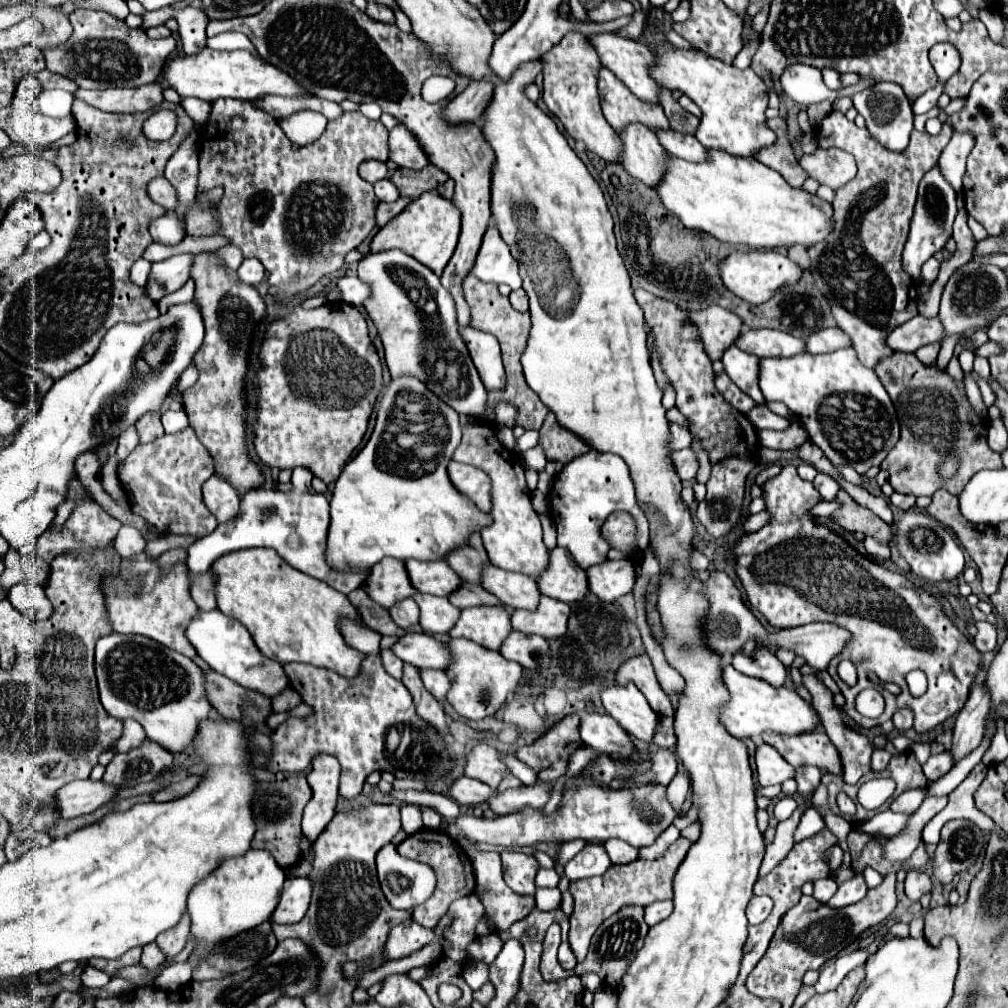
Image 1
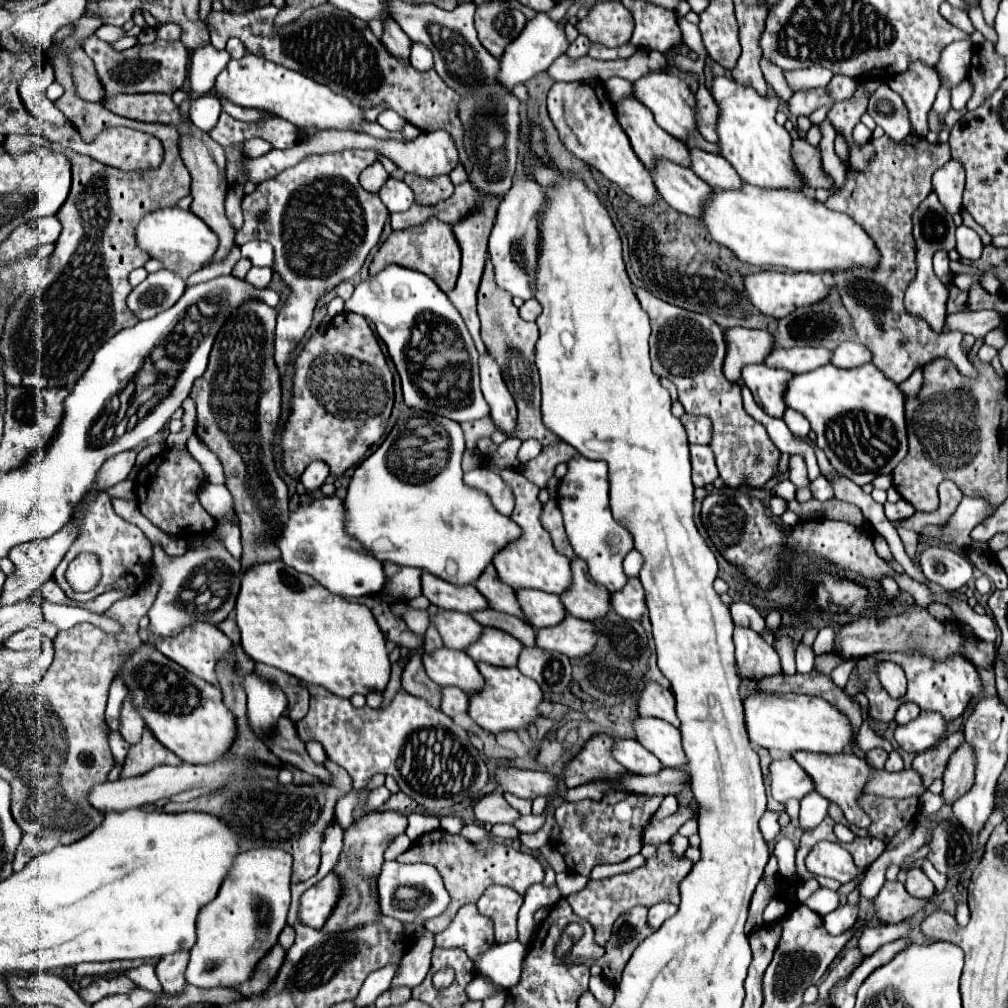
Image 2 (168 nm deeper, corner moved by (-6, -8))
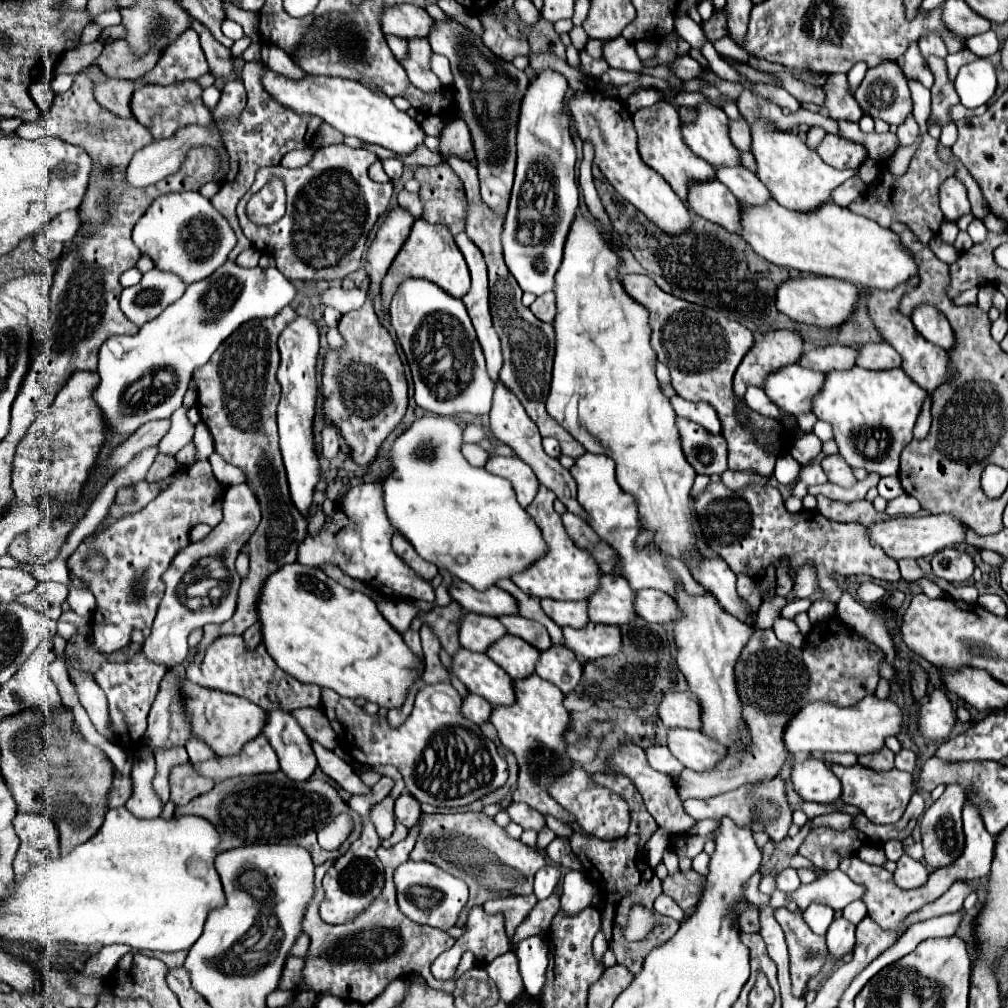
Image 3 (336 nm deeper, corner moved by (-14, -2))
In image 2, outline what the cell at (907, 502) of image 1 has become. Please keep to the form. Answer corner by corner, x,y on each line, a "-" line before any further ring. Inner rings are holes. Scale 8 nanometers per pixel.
899,500
899,502
895,502
895,504
885,502
885,516
887,516
891,522
895,522
895,520
905,520
905,518
909,518
911,514
915,514
915,508
913,508
907,500

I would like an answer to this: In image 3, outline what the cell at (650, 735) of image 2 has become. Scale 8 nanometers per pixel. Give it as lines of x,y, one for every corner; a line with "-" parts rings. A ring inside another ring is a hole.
669,730
667,738
675,758
695,772
713,770
727,756
727,748
721,742
697,730

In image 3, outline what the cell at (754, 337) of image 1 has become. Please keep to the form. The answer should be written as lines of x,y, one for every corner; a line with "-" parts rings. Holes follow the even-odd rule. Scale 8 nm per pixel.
825,346
825,348
815,348
807,350
803,358
799,360
801,366
817,370
817,372
831,372
831,370
851,370
857,360
857,350
847,348
847,346

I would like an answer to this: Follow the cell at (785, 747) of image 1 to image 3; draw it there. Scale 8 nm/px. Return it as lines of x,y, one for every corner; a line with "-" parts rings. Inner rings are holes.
833,764
831,770
835,772
835,776
843,784
841,800
845,804
853,804
859,810
863,810
865,816
873,824
893,824
893,822
897,822
903,816
903,812
905,812
905,808
907,808
907,804
913,796
913,776
907,774
907,772
901,772
897,768
893,768
889,772
873,772
873,770
867,770
859,764
849,766
849,768

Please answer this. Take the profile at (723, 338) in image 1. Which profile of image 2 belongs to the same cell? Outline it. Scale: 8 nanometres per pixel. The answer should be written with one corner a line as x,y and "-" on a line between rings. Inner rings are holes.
727,328
725,330
727,354
723,362
723,374
727,380
735,382
741,376
745,364
763,362
763,356
771,352
775,342
767,330
749,330
749,328

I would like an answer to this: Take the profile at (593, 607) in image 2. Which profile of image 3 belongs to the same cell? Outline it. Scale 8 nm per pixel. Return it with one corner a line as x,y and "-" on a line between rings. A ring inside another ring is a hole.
603,574
601,590
589,600
591,622
623,626
635,620
635,590
625,578

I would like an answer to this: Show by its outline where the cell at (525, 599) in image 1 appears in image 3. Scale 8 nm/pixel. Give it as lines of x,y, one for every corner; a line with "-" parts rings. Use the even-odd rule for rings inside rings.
545,598
541,600
541,606
547,612
547,616
561,628
563,626
585,628
589,624
587,602
551,602

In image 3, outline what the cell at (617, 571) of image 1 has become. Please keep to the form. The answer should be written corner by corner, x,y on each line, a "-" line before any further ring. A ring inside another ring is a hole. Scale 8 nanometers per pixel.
639,590
635,600
635,610
641,618
655,624
667,624
681,616
679,606
669,594
663,594
661,590

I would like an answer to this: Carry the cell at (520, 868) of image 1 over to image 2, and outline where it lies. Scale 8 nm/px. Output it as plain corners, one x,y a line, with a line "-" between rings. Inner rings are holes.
433,830
433,832
427,832
423,834
417,842
413,842
413,846
403,852
399,858
399,862
425,862
425,864
431,864
439,870
439,874
443,876
443,882
451,894
451,902
447,906
447,910
437,916
437,918
431,918
425,922
425,928
433,934
437,932
443,932
455,912
467,904
467,902
477,902
479,898
485,892
487,886
491,884
501,884
501,886
509,886
513,888
515,892
519,894
525,894
527,888
531,884
537,884
537,882
543,882
545,878
545,872
543,872
543,866
541,862
533,856
533,854
525,854
525,852
519,852
519,850
513,850
511,846
505,846
505,844
495,844
493,850
489,852
479,852
475,848
475,844
471,844
469,840
465,840
463,836
459,834
449,834
449,832
443,832
443,830

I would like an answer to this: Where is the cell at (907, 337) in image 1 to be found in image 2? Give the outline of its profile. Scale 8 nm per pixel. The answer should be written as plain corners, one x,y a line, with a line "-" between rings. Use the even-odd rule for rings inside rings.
979,310
979,312
957,312
957,314
949,314
945,318
945,324
943,324
943,332
955,332
959,330
961,334
973,334
975,338
985,338
987,332
991,332
993,328
999,326
999,312
997,310

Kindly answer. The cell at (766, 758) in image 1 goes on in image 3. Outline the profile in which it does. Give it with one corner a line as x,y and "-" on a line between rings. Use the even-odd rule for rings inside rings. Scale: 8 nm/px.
809,758
805,762
793,762
793,788
807,802
829,804
841,798
841,782
831,768
819,760

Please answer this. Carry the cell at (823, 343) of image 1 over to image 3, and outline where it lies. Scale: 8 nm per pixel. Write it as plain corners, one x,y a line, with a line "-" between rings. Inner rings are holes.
879,342
879,344
867,344
859,350
857,366
867,370
891,370
901,368
901,356
893,350
891,344

